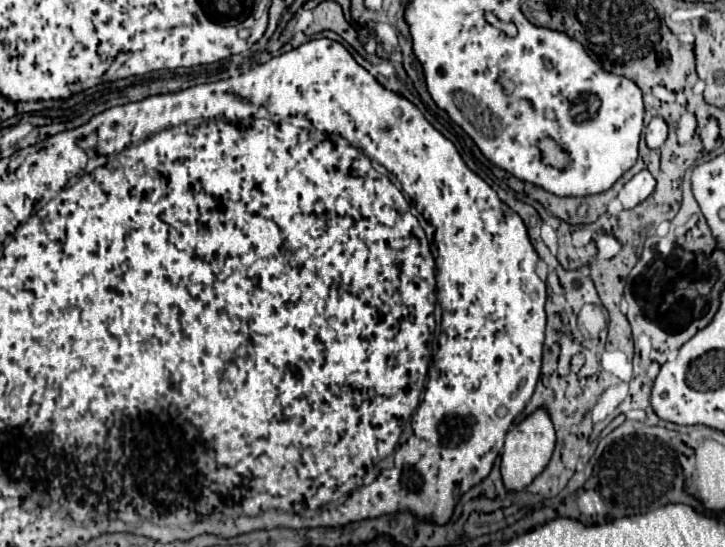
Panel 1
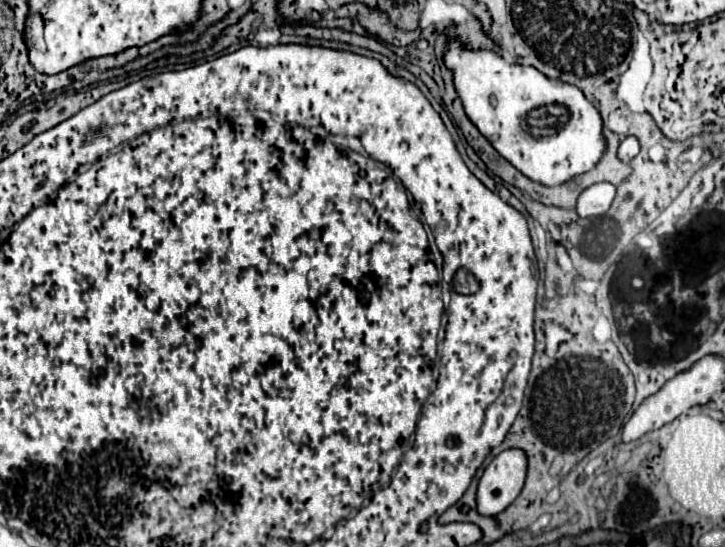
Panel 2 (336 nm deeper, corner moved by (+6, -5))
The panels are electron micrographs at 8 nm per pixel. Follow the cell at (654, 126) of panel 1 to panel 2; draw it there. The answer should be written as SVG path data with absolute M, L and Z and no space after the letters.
M625 137L625 139L621 141L619 149L617 149L617 157L619 157L623 163L629 163L637 153L639 153L639 143L637 143L637 139L633 139L633 137Z

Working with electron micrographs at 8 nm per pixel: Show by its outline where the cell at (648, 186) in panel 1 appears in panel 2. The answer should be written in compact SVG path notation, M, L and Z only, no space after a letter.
M595 183L587 189L581 191L577 197L575 211L579 217L593 217L593 215L603 215L611 207L615 199L615 185L611 183Z

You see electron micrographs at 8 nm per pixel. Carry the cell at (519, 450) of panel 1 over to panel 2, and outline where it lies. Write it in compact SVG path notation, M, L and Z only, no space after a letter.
M501 451L483 471L477 487L477 511L497 515L507 509L523 489L527 459L523 451Z

